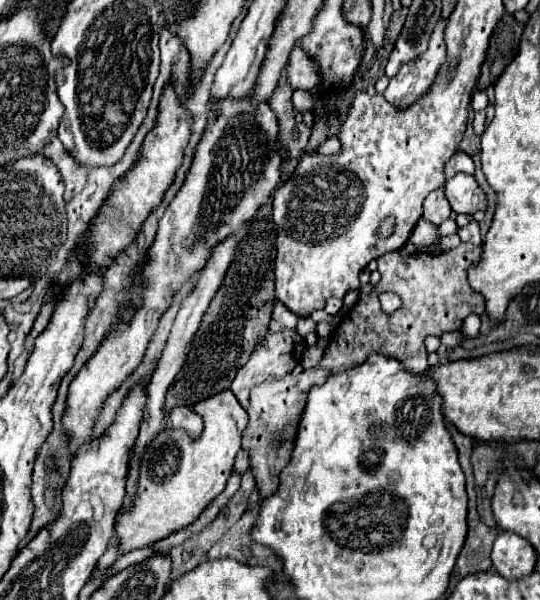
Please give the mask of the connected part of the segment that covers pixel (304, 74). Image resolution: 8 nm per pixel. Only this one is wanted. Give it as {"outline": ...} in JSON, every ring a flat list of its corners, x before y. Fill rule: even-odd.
{"outline":[[292,49,288,65,286,65,286,73,288,73,288,85,296,91,296,89,314,89,318,85,318,67,314,65,314,61,310,61,310,57,306,57,306,53,302,53,302,49]]}

